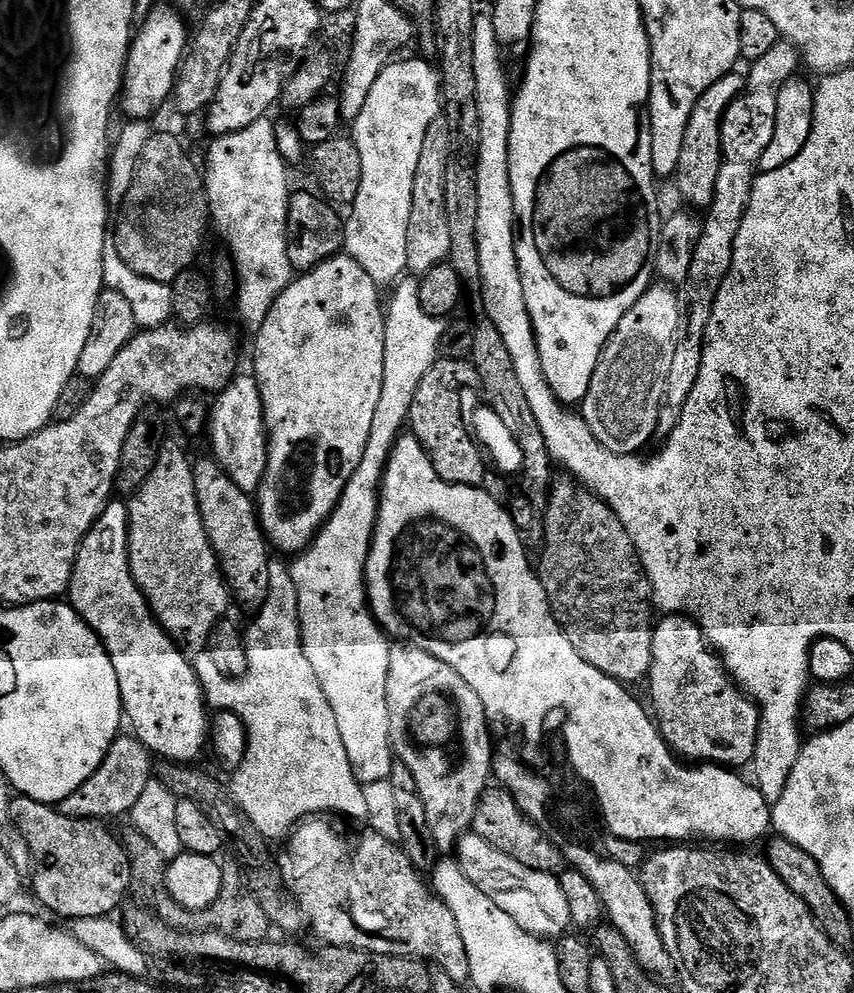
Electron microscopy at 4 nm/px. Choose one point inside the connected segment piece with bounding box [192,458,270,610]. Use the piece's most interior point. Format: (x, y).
(228, 514)

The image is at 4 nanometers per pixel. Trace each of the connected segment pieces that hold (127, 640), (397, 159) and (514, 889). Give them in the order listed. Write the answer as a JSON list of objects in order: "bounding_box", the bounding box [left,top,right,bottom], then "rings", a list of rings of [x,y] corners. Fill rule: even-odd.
[{"bounding_box":[66,499,210,765],"rings":[[[123,499],[109,500],[80,544],[68,583],[66,600],[92,627],[97,638],[104,643],[110,662],[114,662],[122,712],[126,717],[127,727],[128,724],[132,727],[129,728],[131,735],[141,740],[153,757],[161,761],[186,765],[196,762],[196,759],[206,752],[206,745],[210,740],[210,712],[206,707],[204,691],[196,676],[193,661],[157,622],[143,594],[140,593],[140,587],[134,582],[128,561],[128,504]]]},{"bounding_box":[343,59,442,286],"rings":[[[397,59],[384,67],[382,74],[378,74],[378,80],[374,82],[374,86],[370,86],[370,94],[366,97],[366,104],[362,106],[362,112],[358,114],[356,120],[351,121],[350,139],[358,146],[358,154],[362,157],[362,186],[358,186],[358,198],[350,205],[349,216],[344,220],[344,246],[343,251],[354,262],[358,262],[358,266],[362,266],[362,270],[366,270],[366,274],[370,274],[370,278],[378,286],[395,285],[396,281],[401,279],[408,272],[408,259],[406,258],[406,230],[410,230],[410,210],[414,206],[414,174],[418,174],[418,157],[422,154],[422,142],[426,142],[426,130],[430,130],[430,122],[434,122],[437,116],[442,112],[442,101],[440,99],[440,74],[435,67],[432,68],[424,60],[404,60]]]},{"bounding_box":[454,830,573,938],"rings":[[[471,830],[456,841],[454,858],[462,866],[462,874],[466,874],[466,878],[470,878],[470,882],[474,882],[474,886],[494,902],[494,906],[510,914],[510,918],[514,918],[514,922],[518,922],[518,926],[531,936],[560,938],[573,927],[569,903],[553,873],[527,869]]]}]

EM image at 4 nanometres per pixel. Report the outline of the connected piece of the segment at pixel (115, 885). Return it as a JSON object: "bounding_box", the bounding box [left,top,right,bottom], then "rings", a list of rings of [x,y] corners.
{"bounding_box":[8,795,132,922],"rings":[[[13,795],[8,811],[8,824],[26,838],[32,855],[32,888],[44,908],[49,908],[56,916],[65,916],[68,922],[78,918],[111,917],[115,908],[129,895],[132,887],[130,862],[121,837],[115,836],[107,823],[99,820],[75,820],[72,816],[62,816],[51,804],[43,804],[29,796]]]}

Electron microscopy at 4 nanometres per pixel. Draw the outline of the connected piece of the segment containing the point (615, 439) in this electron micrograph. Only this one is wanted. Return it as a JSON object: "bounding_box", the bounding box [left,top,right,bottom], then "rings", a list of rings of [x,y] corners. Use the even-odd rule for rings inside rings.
{"bounding_box":[582,282,678,456],"rings":[[[663,282],[653,283],[634,302],[634,306],[618,322],[611,338],[604,343],[600,351],[600,361],[594,370],[594,378],[590,378],[590,390],[586,390],[586,398],[582,402],[582,415],[586,426],[610,450],[619,456],[635,456],[657,435],[659,410],[666,394],[667,378],[670,365],[673,364],[675,330],[678,329],[678,296],[669,285]]]}

